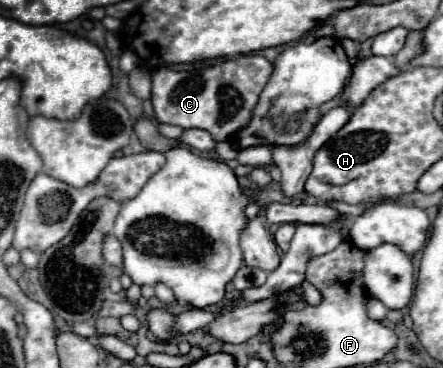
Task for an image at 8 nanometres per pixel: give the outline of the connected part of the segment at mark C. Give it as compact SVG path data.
M244 54L214 66L196 68L194 74L188 70L172 70L164 64L152 74L152 104L156 120L180 128L202 128L212 132L214 140L226 140L230 134L248 126L258 96L268 84L272 72L274 64L258 54Z

